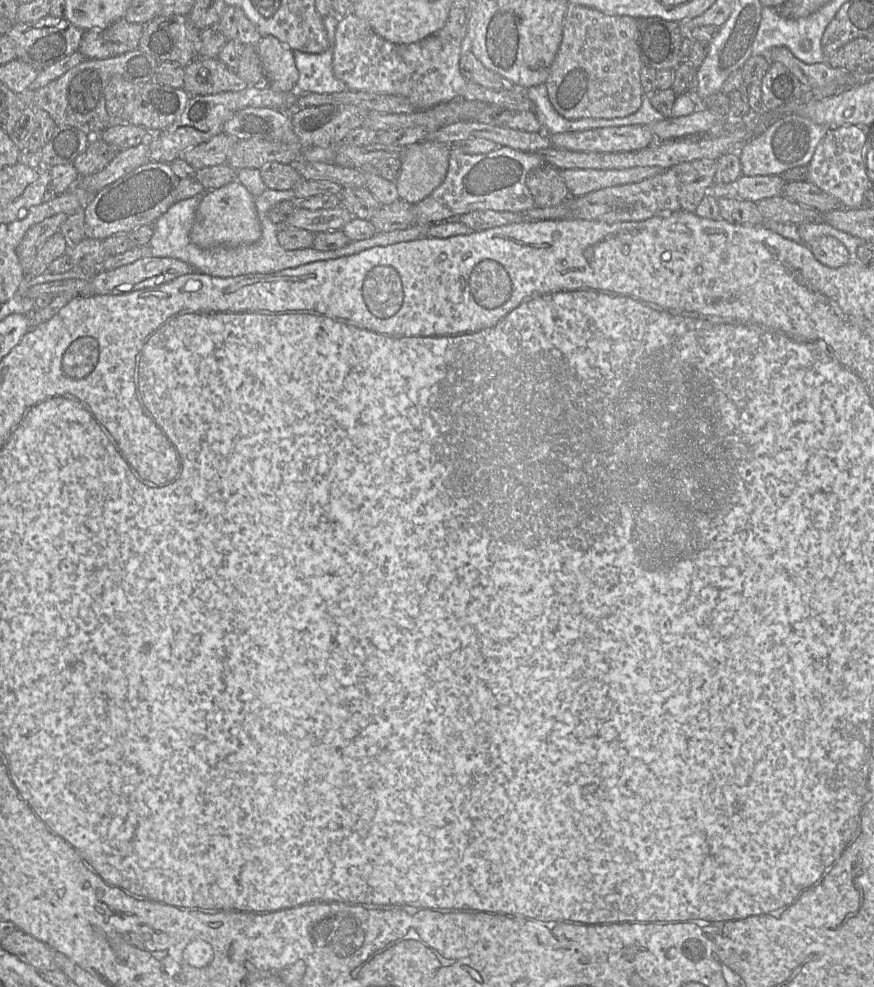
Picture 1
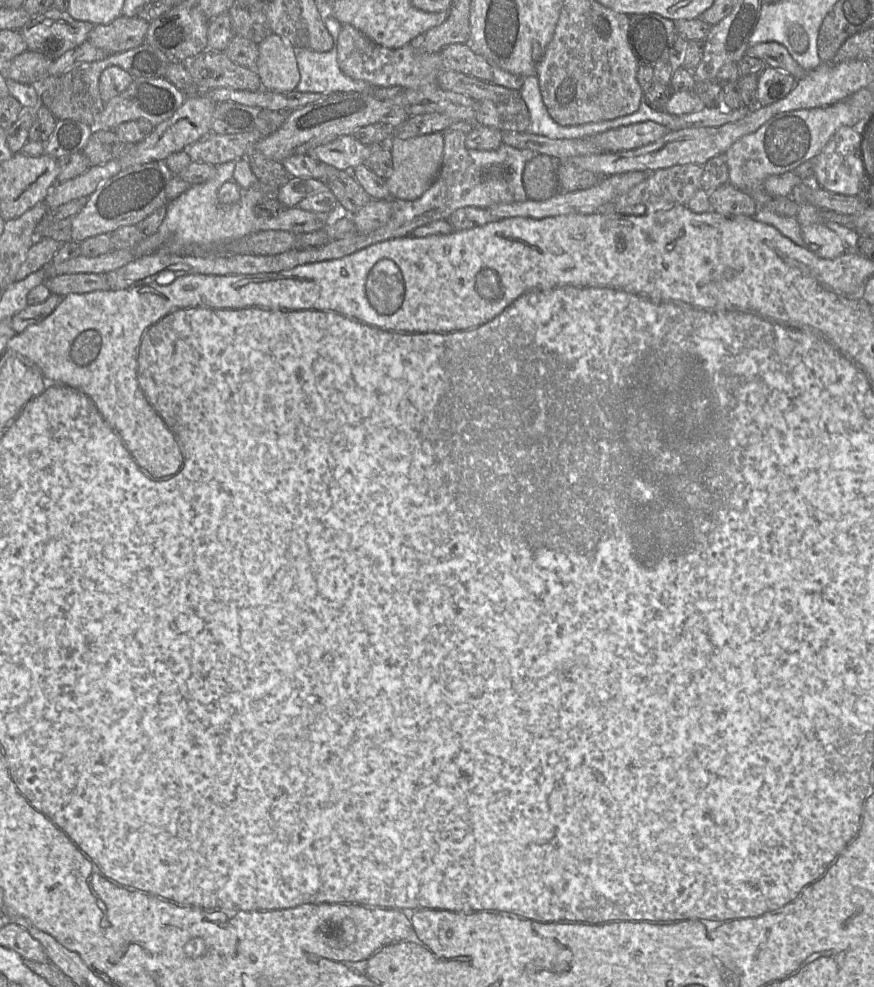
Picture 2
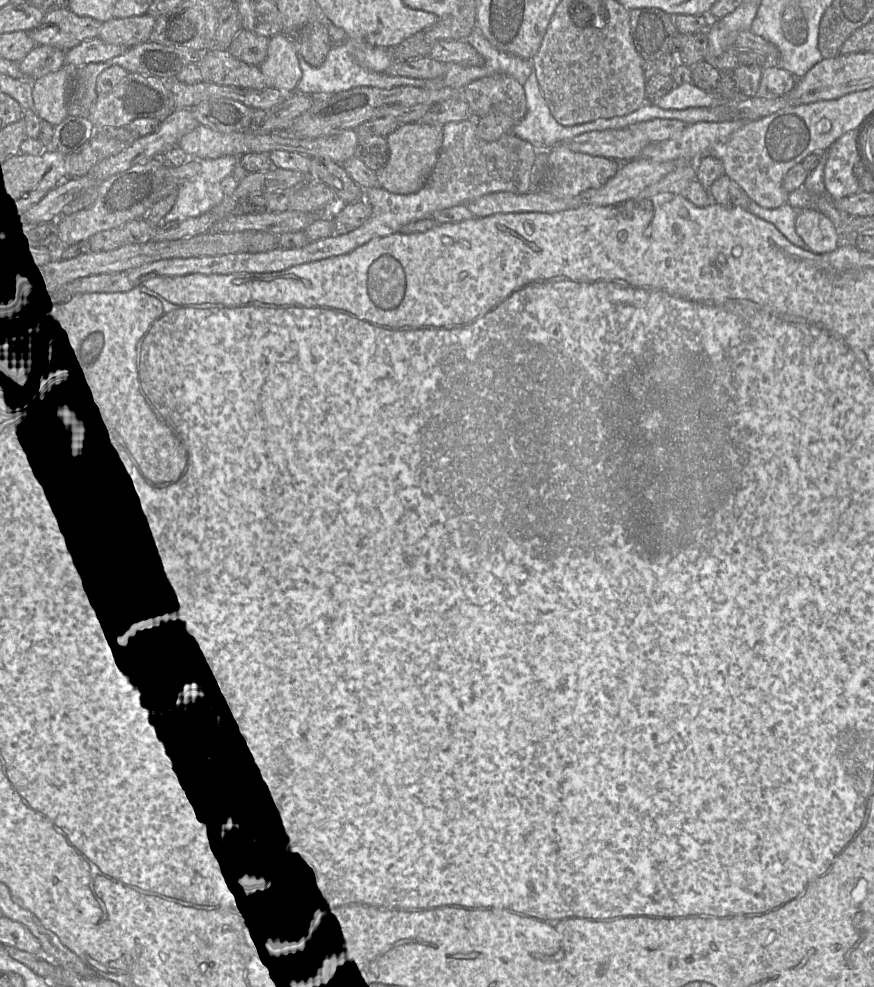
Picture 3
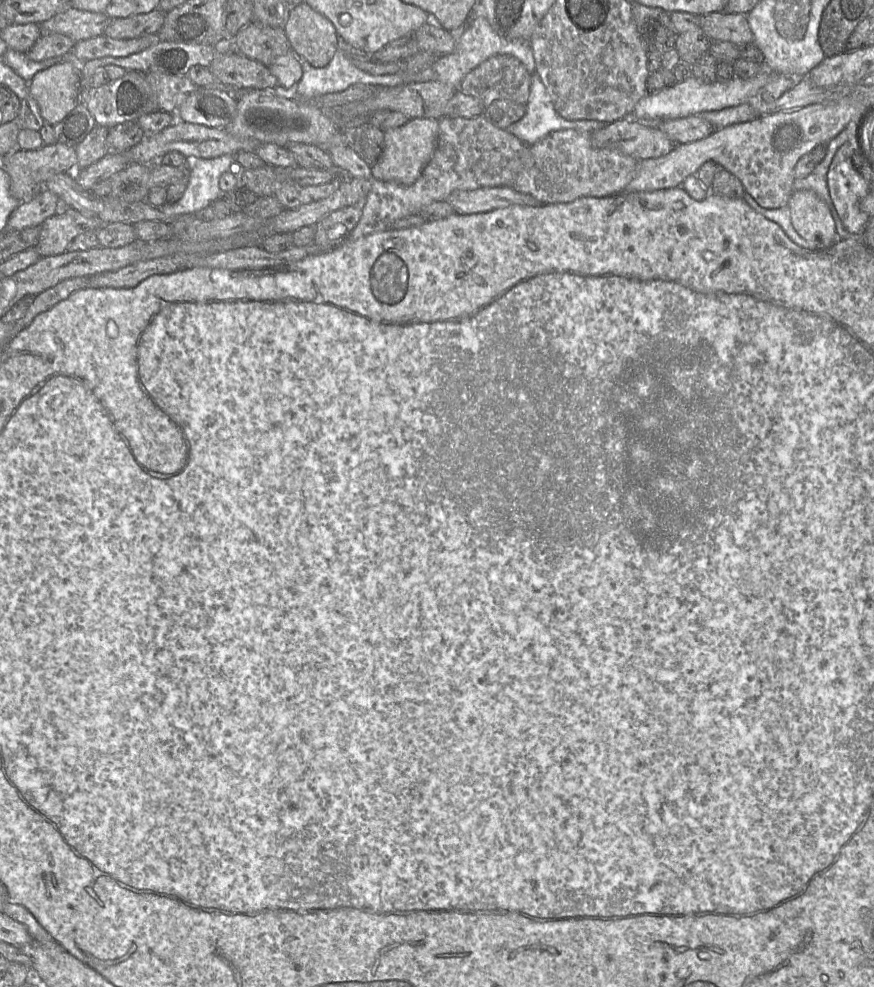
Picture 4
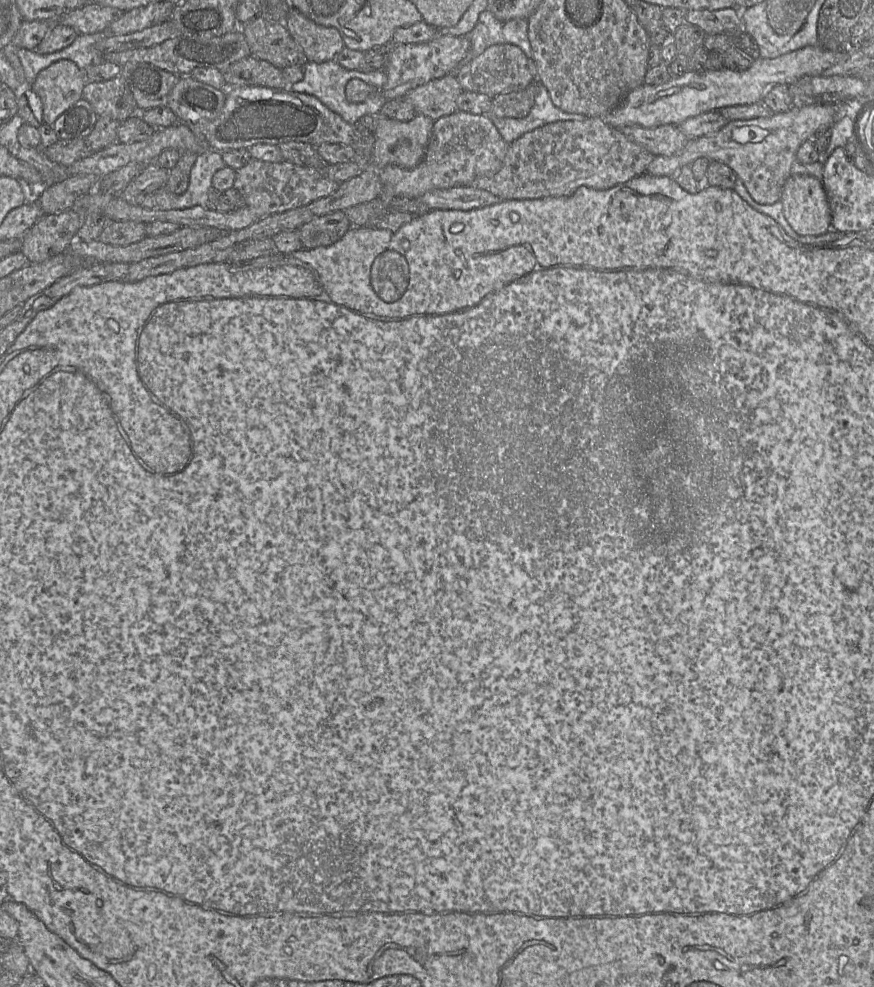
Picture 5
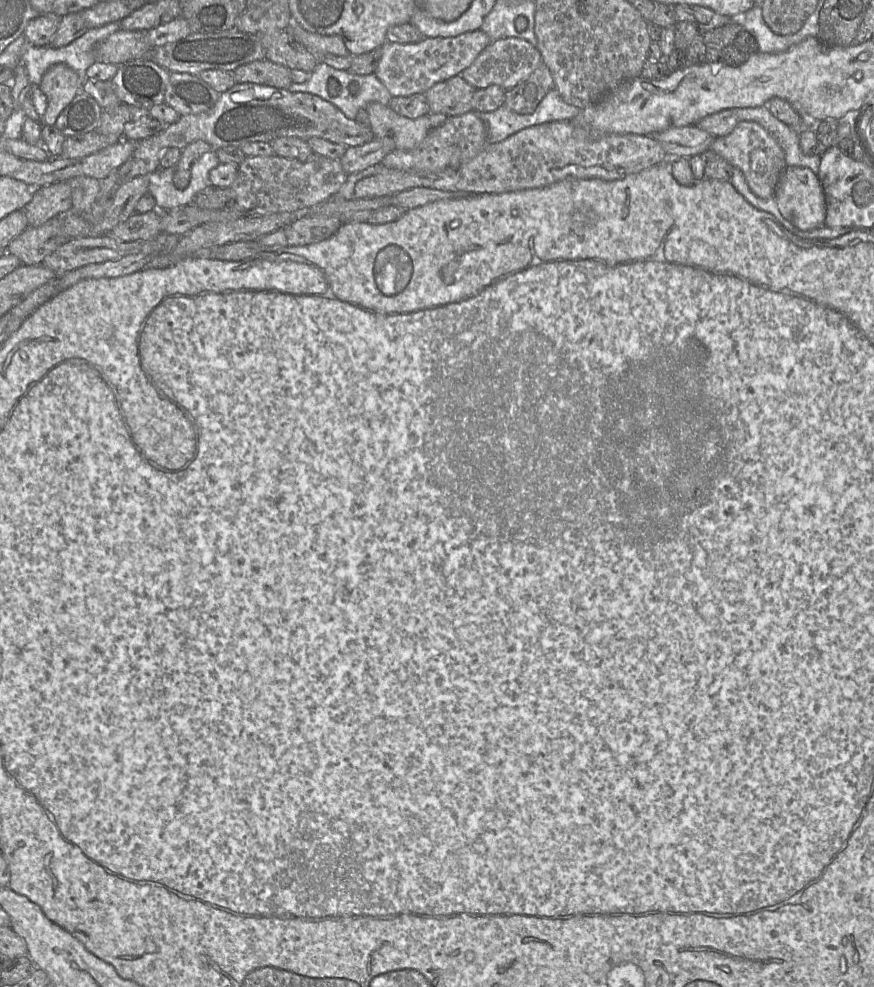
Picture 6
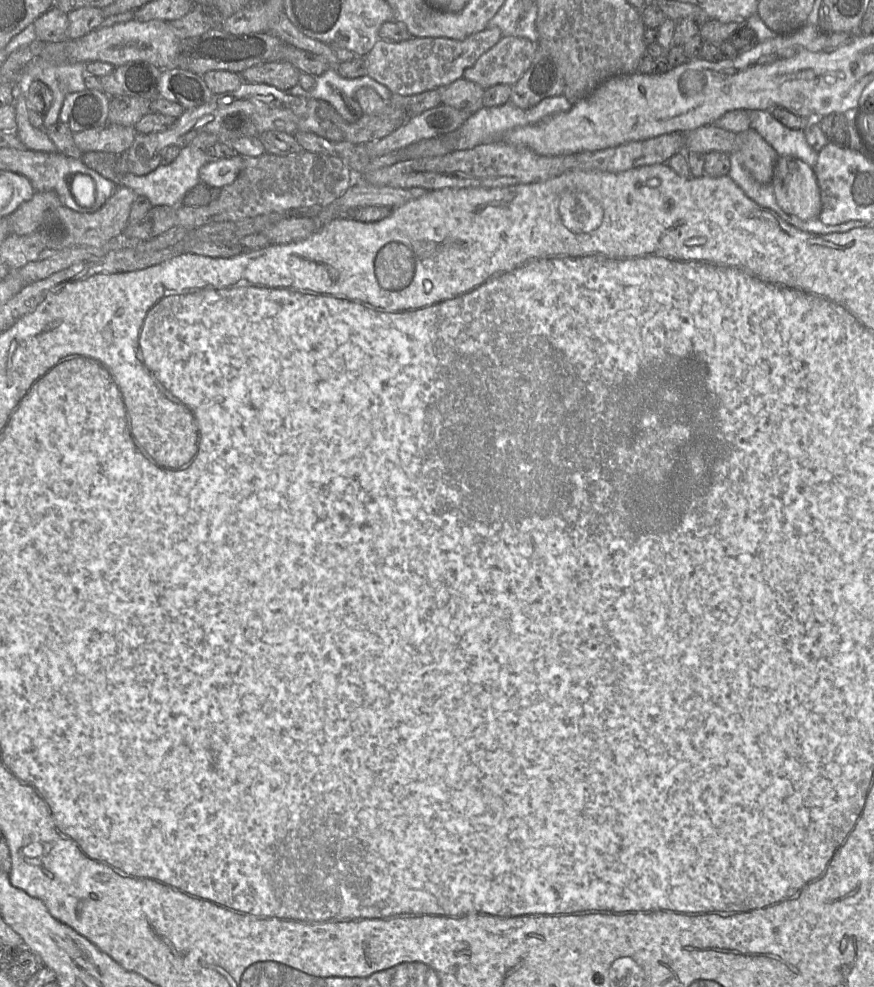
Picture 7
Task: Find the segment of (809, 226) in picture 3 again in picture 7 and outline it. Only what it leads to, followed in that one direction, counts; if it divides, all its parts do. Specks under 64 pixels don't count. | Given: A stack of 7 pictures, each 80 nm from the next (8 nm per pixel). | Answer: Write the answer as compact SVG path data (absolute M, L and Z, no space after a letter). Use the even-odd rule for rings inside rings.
M779 156L771 184L776 201L784 212L801 220L819 217L822 208L820 189L814 169L808 164L793 156Z

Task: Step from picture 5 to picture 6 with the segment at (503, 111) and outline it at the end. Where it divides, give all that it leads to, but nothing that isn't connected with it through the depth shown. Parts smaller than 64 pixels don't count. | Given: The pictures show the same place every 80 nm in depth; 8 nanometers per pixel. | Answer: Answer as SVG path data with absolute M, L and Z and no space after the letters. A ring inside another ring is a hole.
M541 63L526 80L506 91L503 105L515 113L528 115L551 90L555 90L553 77Z

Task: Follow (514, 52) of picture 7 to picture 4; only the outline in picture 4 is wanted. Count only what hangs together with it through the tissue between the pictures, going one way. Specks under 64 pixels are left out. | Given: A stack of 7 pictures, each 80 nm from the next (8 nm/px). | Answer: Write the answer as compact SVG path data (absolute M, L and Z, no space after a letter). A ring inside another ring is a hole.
M495 55L471 70L461 81L459 91L477 98L485 107L499 99L508 99L527 105L532 75L526 70L519 59L514 56Z

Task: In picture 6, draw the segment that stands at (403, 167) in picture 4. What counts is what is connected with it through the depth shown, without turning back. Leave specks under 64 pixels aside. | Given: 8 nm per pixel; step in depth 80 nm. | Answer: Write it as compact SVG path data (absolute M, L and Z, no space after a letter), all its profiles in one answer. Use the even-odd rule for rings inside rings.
M370 102L364 109L368 113L374 139L390 137L395 142L396 150L415 149L430 131L428 115L409 119L379 102Z

